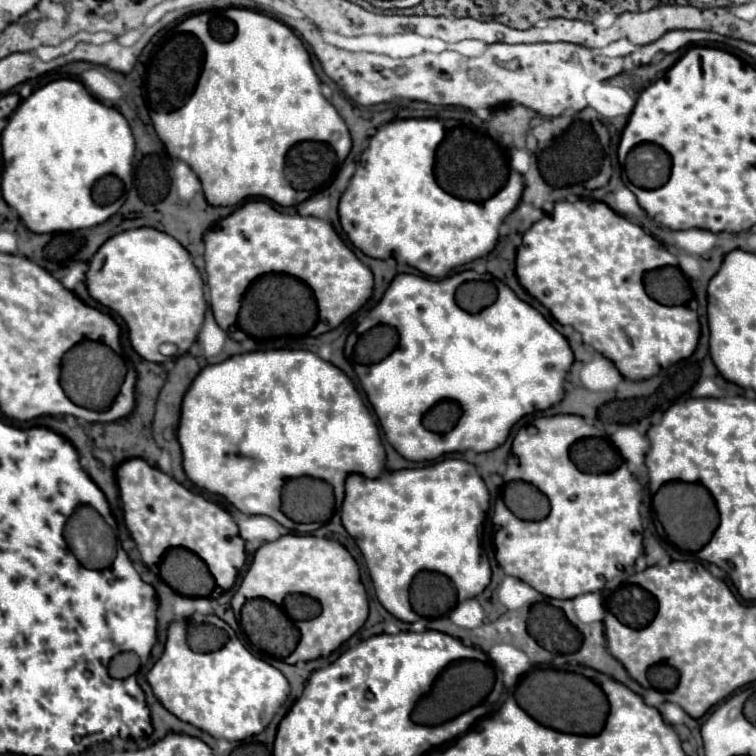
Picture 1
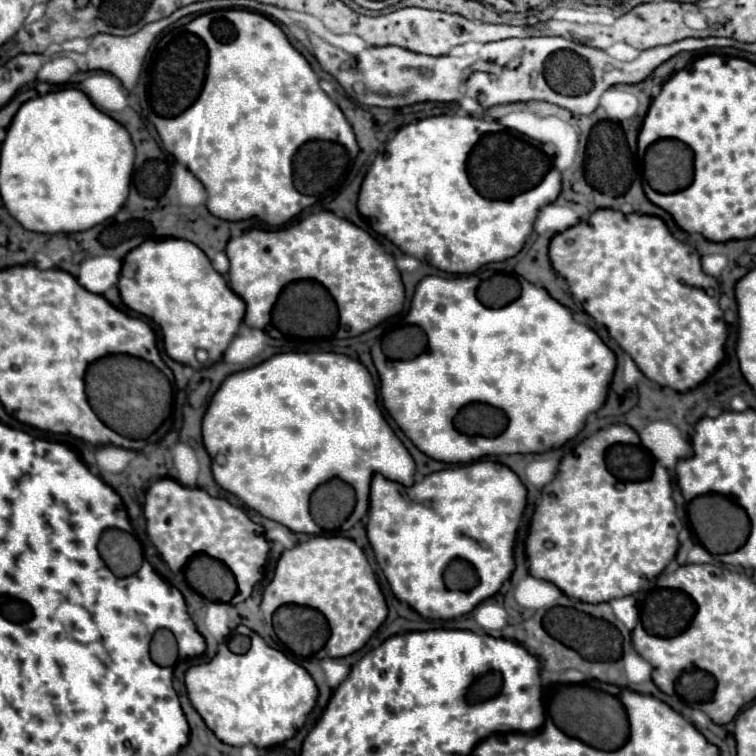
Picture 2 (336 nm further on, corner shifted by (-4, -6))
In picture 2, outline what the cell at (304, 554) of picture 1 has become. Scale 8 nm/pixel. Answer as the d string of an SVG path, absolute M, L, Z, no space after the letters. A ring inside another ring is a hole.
M315 536L281 554L275 576L263 590L261 612L269 620L281 604L311 606L327 618L331 636L315 658L343 658L361 650L387 618L384 595L363 550L343 536Z

